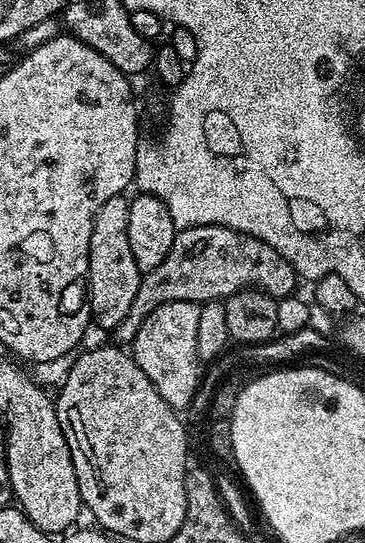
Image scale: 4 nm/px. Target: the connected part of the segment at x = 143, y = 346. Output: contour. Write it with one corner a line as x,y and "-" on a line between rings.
193,300
169,302
157,306
149,318
137,330
129,345
130,355
135,357
137,366
145,370
145,378
153,382
157,394
176,410
190,409
197,395
200,381
201,361
197,354
197,322
201,322
200,305

